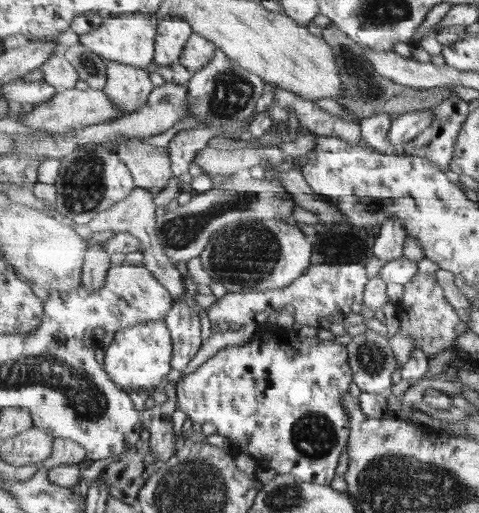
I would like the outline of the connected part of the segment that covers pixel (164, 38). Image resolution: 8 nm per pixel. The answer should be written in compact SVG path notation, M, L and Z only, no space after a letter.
M177 17L161 20L156 39L154 63L157 66L178 63L185 45L193 34L193 27L187 21Z

